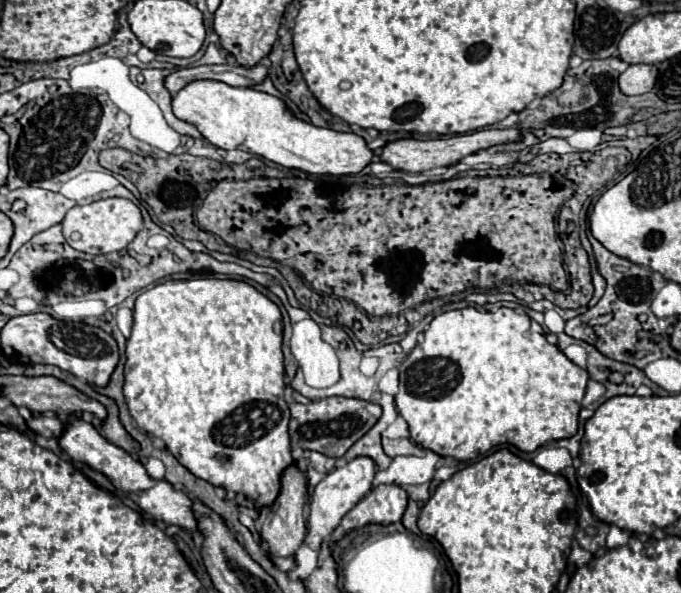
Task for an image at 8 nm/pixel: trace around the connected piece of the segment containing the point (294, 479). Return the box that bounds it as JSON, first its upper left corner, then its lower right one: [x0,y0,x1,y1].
[261,465,307,557]

